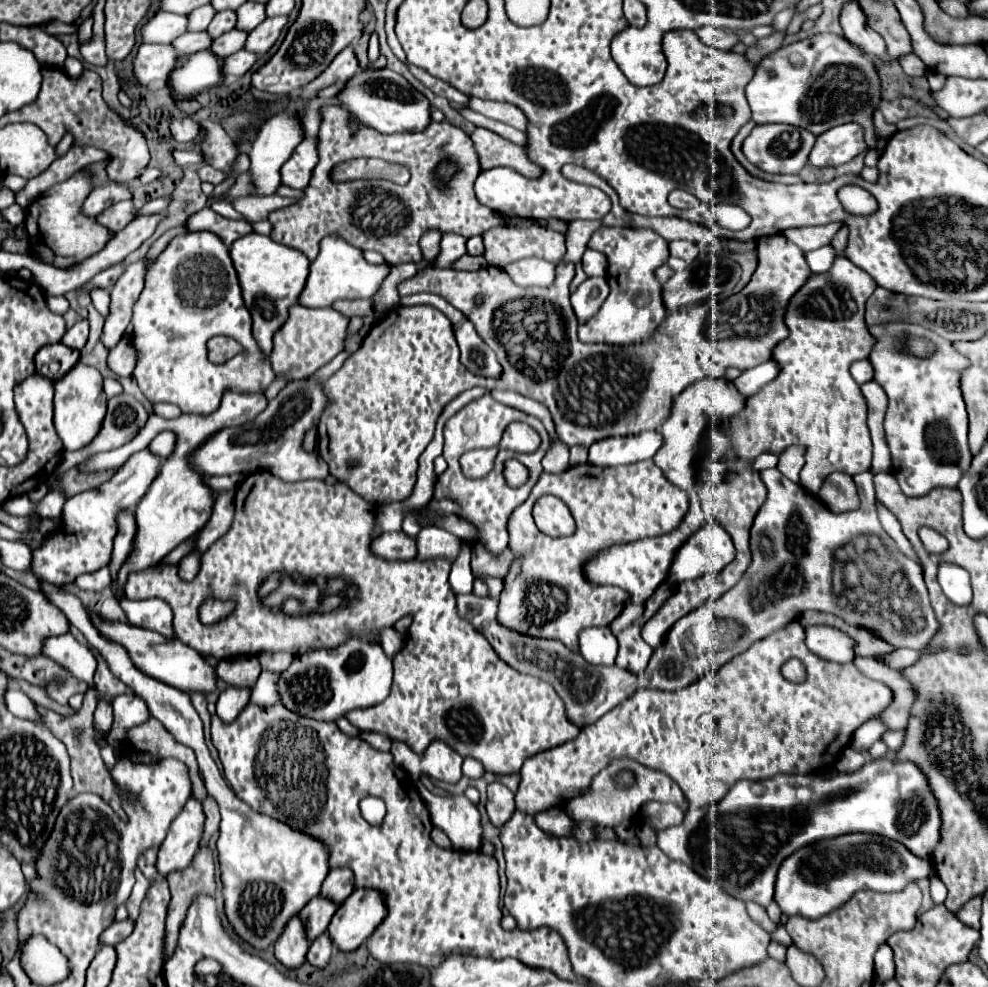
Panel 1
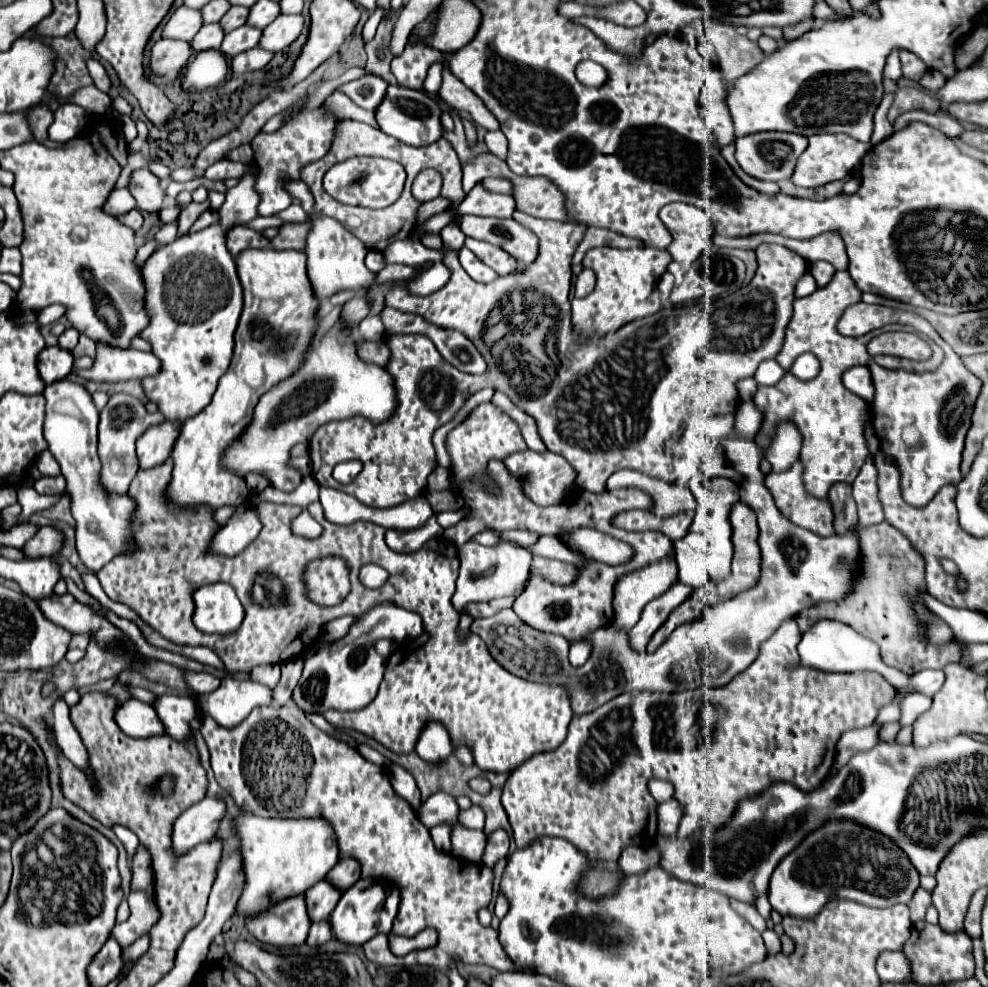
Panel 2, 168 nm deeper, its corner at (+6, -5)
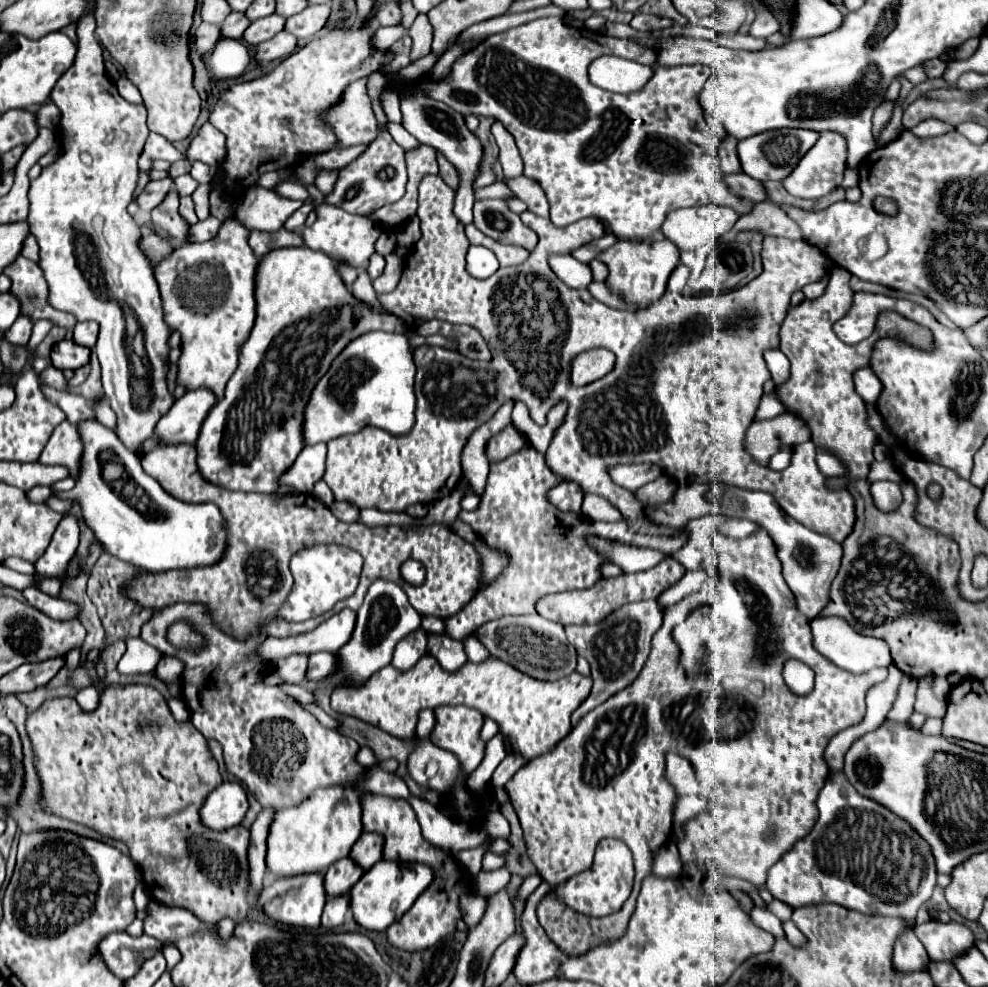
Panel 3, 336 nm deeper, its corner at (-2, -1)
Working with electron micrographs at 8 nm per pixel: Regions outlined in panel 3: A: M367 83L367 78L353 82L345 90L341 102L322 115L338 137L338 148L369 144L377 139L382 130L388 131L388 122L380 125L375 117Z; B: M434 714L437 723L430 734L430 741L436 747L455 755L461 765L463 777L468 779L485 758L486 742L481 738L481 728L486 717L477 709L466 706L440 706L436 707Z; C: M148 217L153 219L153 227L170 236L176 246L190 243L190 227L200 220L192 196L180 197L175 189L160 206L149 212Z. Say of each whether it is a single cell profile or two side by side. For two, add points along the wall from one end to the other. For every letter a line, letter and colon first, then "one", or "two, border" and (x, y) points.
A: one
B: one
C: two, border (180, 197), (178, 212), (191, 225)

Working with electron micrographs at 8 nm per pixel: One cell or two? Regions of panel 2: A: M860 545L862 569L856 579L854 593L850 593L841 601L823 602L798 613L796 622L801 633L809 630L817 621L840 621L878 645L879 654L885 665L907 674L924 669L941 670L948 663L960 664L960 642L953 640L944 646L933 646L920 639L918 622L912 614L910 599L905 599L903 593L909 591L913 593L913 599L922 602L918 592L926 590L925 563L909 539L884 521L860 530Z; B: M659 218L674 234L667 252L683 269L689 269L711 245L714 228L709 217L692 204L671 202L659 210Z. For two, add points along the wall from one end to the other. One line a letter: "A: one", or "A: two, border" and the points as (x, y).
A: one
B: one

